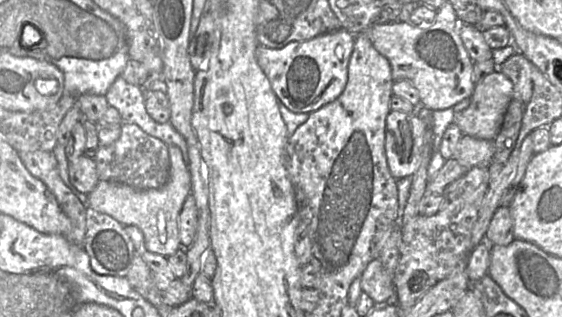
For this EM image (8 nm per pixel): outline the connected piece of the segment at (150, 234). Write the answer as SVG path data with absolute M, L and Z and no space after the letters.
M175 145L167 146L170 157L170 176L163 187L136 189L118 182L99 180L94 190L87 195L89 207L110 215L123 226L137 226L144 235L146 249L165 257L173 255L181 247L179 214L192 188L191 174L181 149Z

